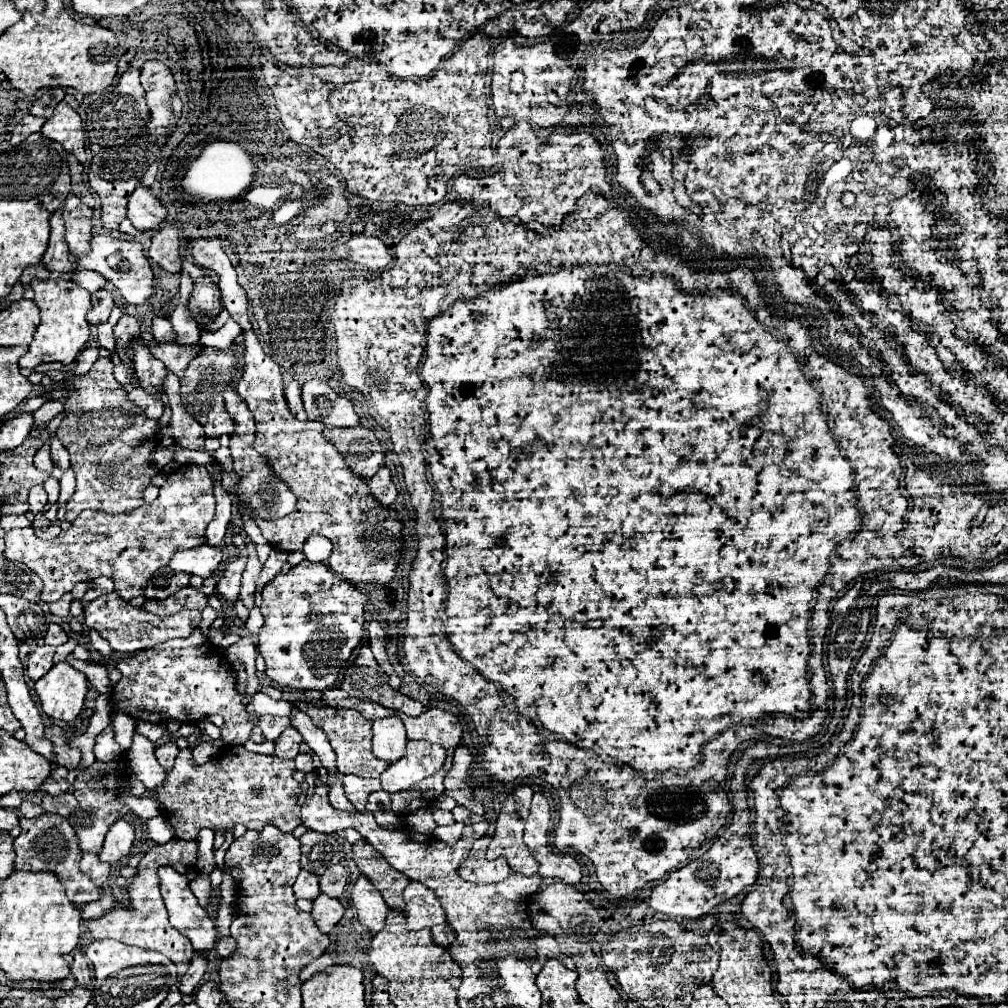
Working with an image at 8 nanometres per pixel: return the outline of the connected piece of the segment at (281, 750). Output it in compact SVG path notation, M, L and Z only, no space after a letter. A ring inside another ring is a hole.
M287 727L279 735L279 739L275 739L273 755L281 759L295 759L299 753L299 743L301 743L301 735L293 727Z

